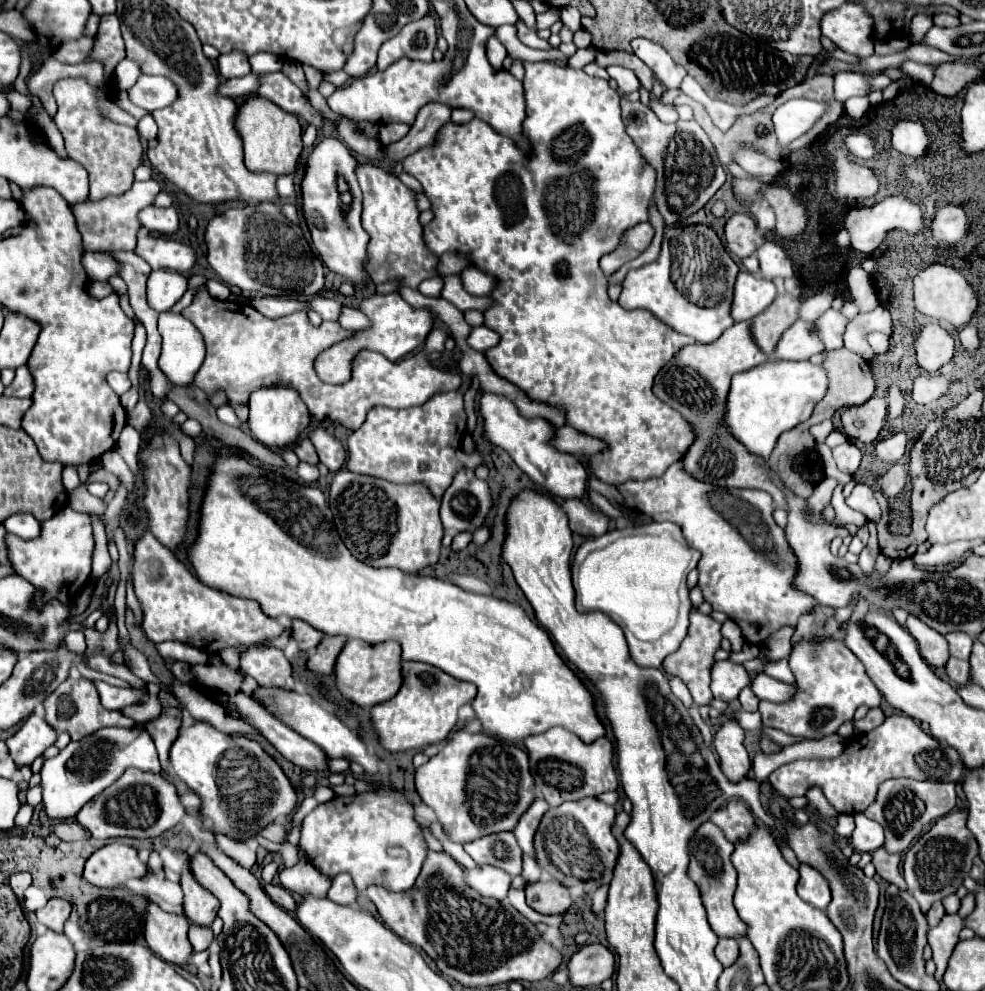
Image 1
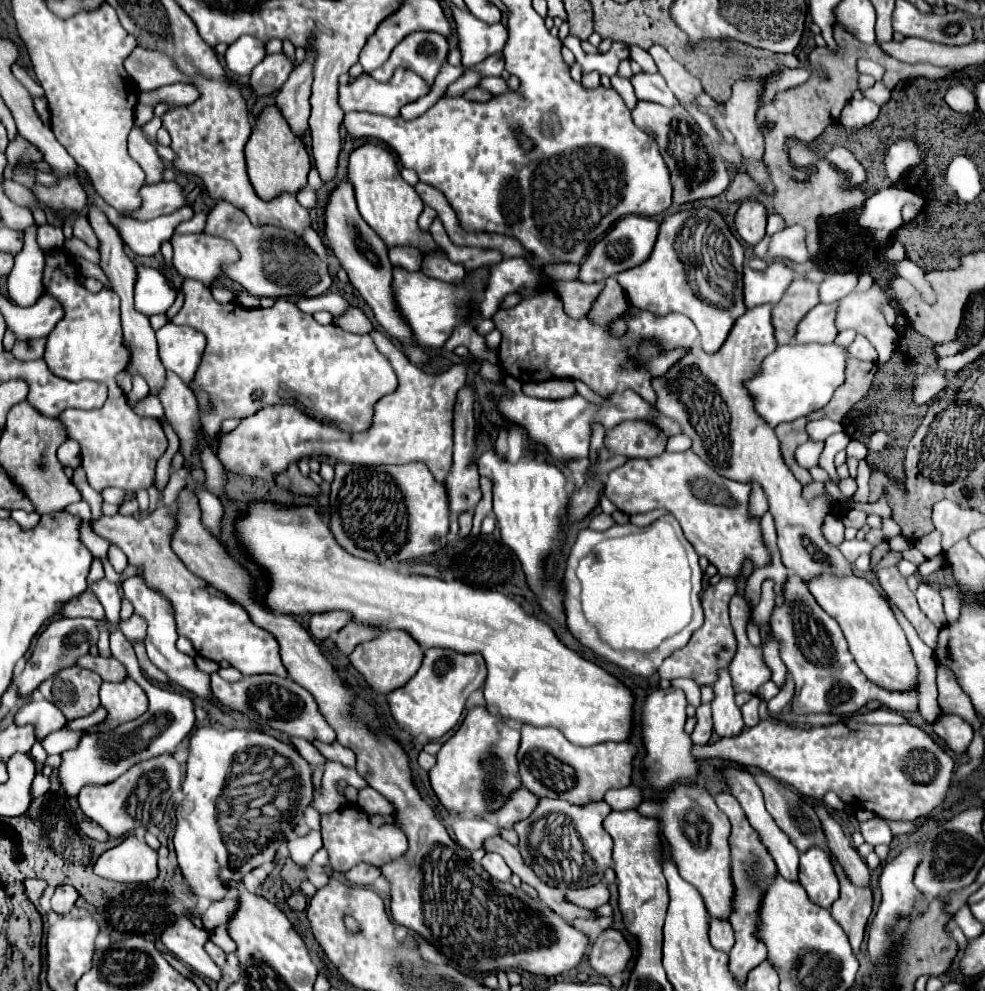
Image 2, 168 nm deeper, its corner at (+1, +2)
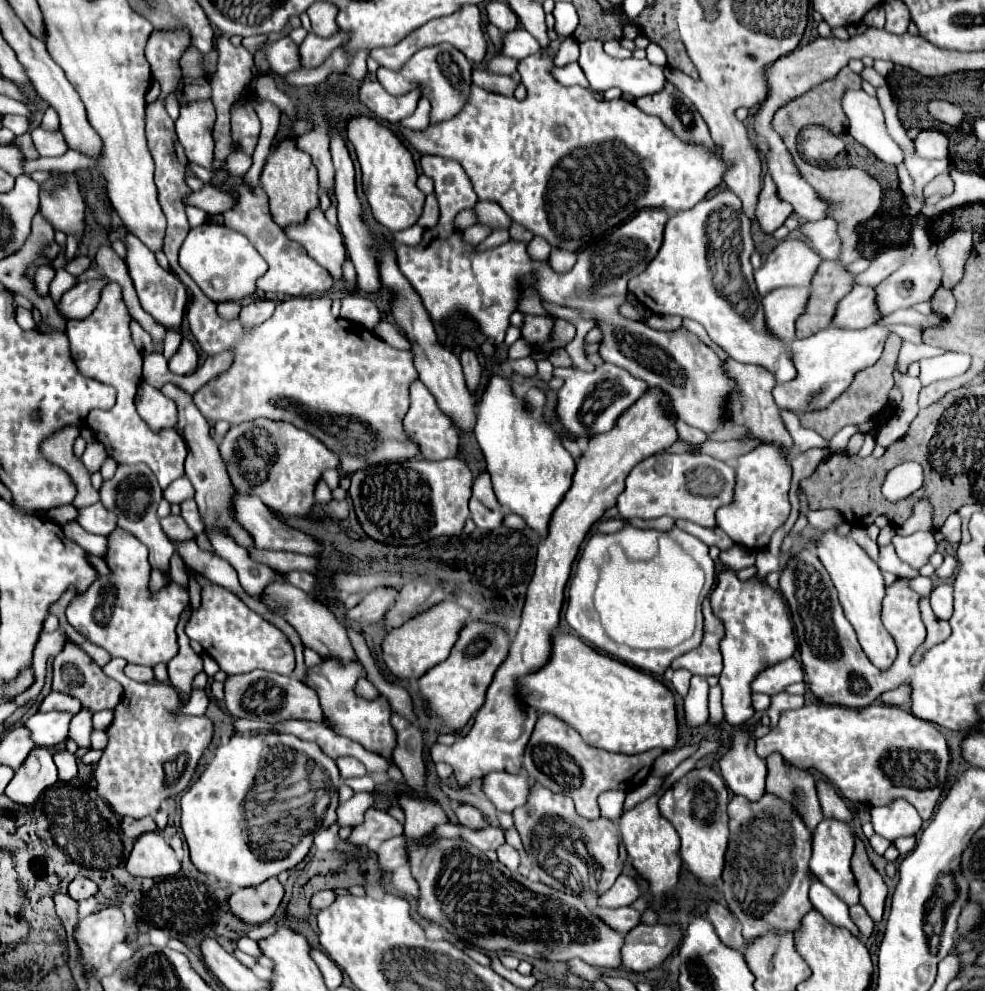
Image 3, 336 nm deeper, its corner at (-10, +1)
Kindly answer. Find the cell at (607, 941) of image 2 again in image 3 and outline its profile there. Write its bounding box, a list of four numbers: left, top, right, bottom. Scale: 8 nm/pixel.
[622,924,682,972]

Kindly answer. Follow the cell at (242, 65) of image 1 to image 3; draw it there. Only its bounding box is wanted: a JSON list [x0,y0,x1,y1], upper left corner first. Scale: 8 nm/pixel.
[260,38,302,76]

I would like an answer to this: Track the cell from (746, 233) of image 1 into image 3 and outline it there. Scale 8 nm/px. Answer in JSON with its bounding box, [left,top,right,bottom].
[756,174,792,234]

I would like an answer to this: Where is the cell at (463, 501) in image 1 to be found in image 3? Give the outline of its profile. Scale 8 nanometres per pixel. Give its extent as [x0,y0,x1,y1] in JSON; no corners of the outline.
[460,348,482,392]

